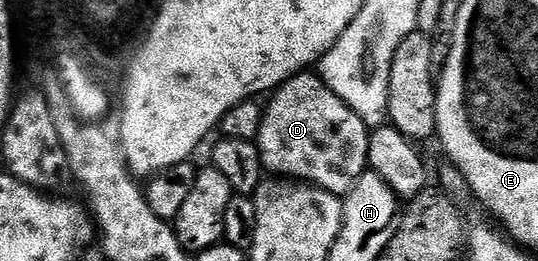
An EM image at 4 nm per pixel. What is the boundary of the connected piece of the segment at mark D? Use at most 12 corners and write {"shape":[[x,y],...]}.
{"shape":[[315,72],[270,95],[263,169],[345,196],[368,126]]}

